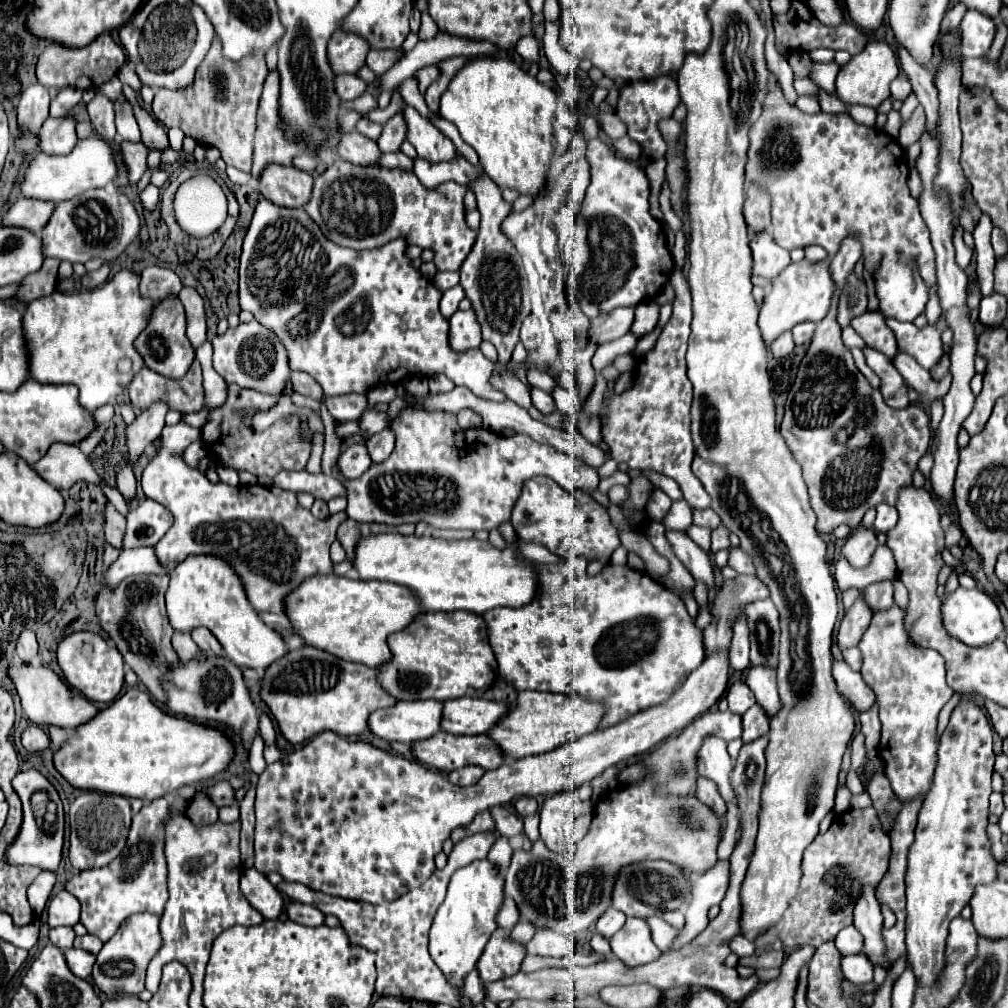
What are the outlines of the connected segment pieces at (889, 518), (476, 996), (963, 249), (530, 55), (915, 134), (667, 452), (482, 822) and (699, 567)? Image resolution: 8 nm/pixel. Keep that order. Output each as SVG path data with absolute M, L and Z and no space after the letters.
M879 504L877 506L877 518L875 518L875 524L873 528L879 530L879 532L887 532L887 530L893 530L895 524L899 520L899 514L893 506L889 504Z
M473 970L473 972L471 972L471 976L467 976L467 978L465 978L463 992L471 998L473 1006L475 1006L475 1004L479 1004L479 1002L483 1000L483 984L481 984L481 980L479 980L477 970Z
M959 226L959 228L957 228L957 232L955 232L955 236L953 236L953 246L955 246L955 258L957 258L957 266L959 266L961 270L965 270L965 268L969 266L969 262L971 262L973 250L971 250L971 248L967 248L967 246L963 244L961 234L963 234L963 228Z
M525 36L521 38L521 42L517 42L515 50L519 52L519 56L523 56L525 60L537 62L539 60L539 42L535 36Z
M921 104L915 108L915 112L913 112L913 116L909 118L909 122L901 128L901 134L899 134L899 144L901 146L911 146L913 142L917 142L919 138L921 138L921 130L925 130L925 114L923 114L923 110L921 110Z
M681 268L673 270L669 282L677 292L677 298L673 300L673 314L663 326L653 350L639 358L637 370L633 372L633 386L623 394L615 394L611 398L601 432L615 462L625 462L629 468L635 470L649 468L665 474L679 484L683 498L689 502L691 508L709 508L711 498L701 486L699 478L695 478L695 474L691 472L693 442L689 432L689 408L693 388L687 378L685 364L687 340L691 332L691 294Z
M485 810L485 812L477 814L471 824L453 830L453 832L451 832L451 840L453 840L453 842L459 842L459 840L463 840L463 838L467 838L467 836L473 836L473 834L477 834L477 832L495 832L495 820L493 820L491 812Z
M667 532L665 534L675 556L683 562L683 566L691 572L695 582L703 582L709 590L715 588L715 574L709 562L709 554L705 554L685 532Z

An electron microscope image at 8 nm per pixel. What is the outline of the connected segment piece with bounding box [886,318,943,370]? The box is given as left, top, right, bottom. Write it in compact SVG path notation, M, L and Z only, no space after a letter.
M887 318L886 324L895 334L899 351L909 353L923 368L929 370L941 358L941 324L917 328L911 322L899 322L893 318Z

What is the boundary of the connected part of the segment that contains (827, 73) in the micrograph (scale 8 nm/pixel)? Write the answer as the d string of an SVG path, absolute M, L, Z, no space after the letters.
M835 62L829 63L812 63L809 68L810 78L813 78L813 82L823 88L827 94L835 96L833 94L833 82L835 82L835 76L839 72L839 66Z

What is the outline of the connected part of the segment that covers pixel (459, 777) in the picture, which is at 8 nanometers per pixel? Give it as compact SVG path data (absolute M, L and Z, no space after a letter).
M465 766L461 770L453 770L449 774L449 782L459 784L459 786L471 786L481 778L481 774L485 774L485 770L481 766Z

